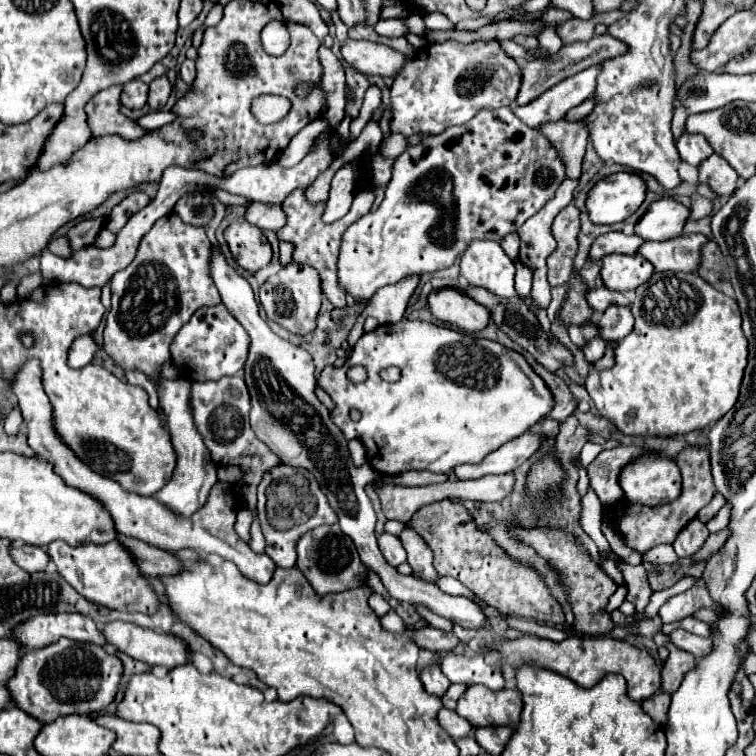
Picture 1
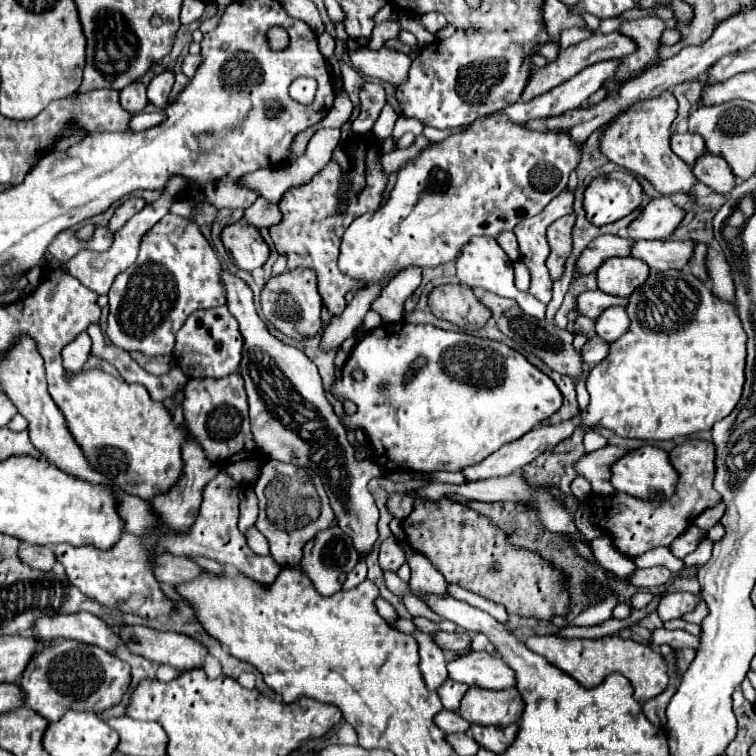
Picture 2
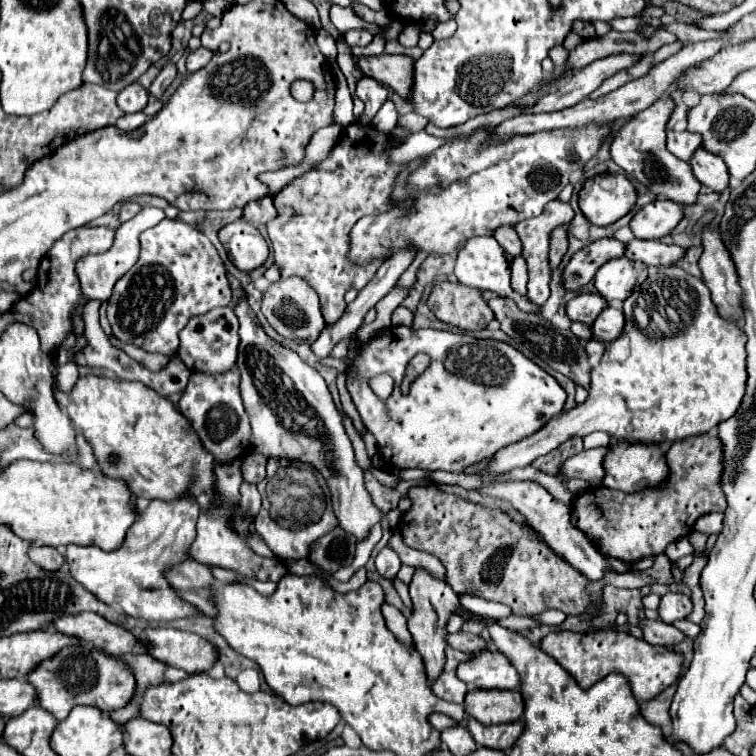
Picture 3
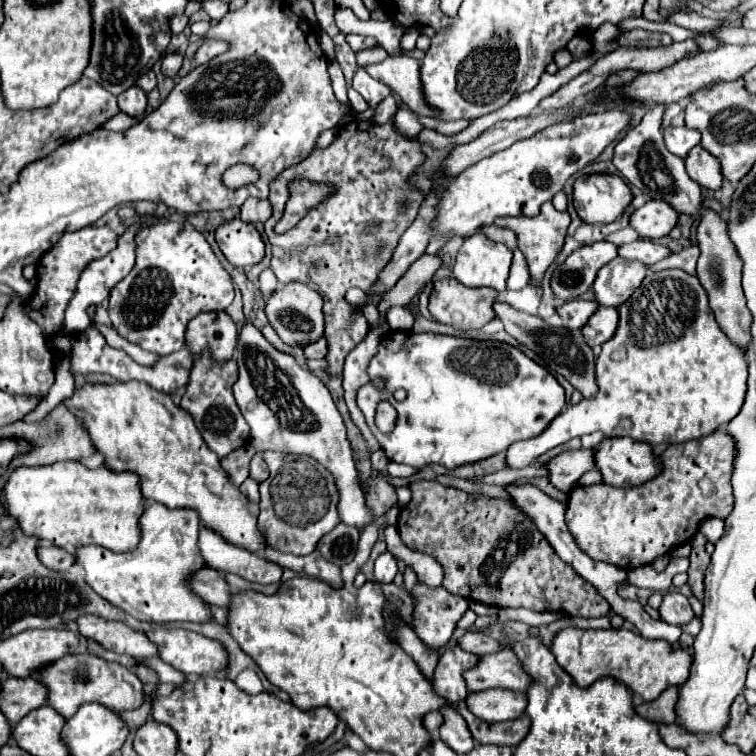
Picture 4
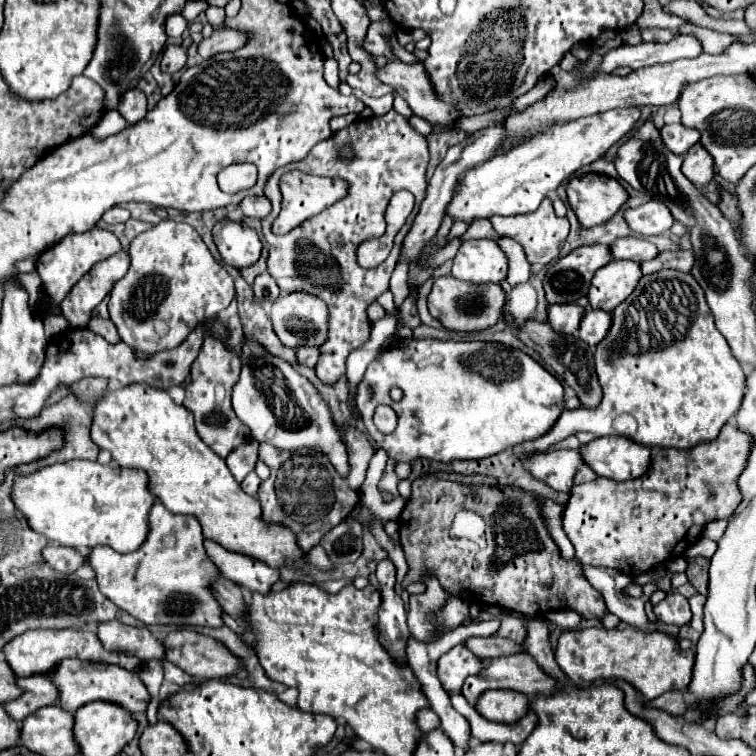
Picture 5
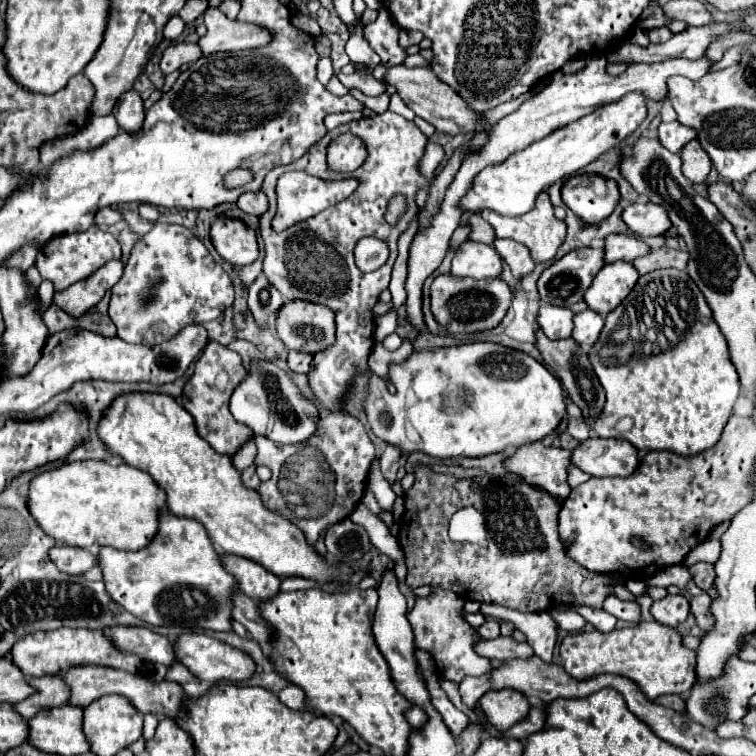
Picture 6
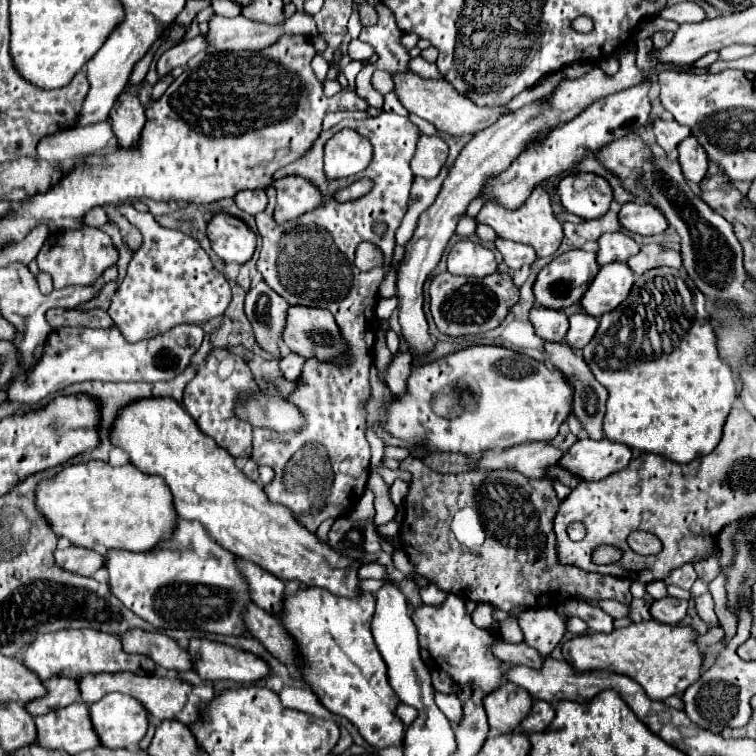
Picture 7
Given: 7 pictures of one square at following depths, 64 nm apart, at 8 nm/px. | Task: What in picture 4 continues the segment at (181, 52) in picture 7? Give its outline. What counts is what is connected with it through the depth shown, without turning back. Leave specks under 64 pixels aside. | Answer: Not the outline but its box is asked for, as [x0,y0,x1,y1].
[162,52,182,76]

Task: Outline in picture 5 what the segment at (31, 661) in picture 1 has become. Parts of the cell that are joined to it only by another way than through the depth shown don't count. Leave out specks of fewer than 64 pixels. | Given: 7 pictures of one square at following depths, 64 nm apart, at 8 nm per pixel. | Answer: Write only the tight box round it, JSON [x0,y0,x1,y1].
[50,660,150,712]

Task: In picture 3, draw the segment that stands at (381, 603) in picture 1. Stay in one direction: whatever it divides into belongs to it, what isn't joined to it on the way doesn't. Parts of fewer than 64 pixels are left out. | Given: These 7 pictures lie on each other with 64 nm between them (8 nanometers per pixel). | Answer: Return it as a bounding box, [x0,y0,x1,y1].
[382,604,414,648]

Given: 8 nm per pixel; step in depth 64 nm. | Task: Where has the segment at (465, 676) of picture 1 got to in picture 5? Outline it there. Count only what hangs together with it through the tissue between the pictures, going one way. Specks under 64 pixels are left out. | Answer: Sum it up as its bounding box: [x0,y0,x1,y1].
[462,652,560,706]

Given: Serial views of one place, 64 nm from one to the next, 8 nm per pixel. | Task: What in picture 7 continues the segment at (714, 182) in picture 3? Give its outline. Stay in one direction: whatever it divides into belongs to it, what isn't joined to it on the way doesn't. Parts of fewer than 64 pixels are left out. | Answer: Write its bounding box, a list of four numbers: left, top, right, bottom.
[678,136,708,182]

